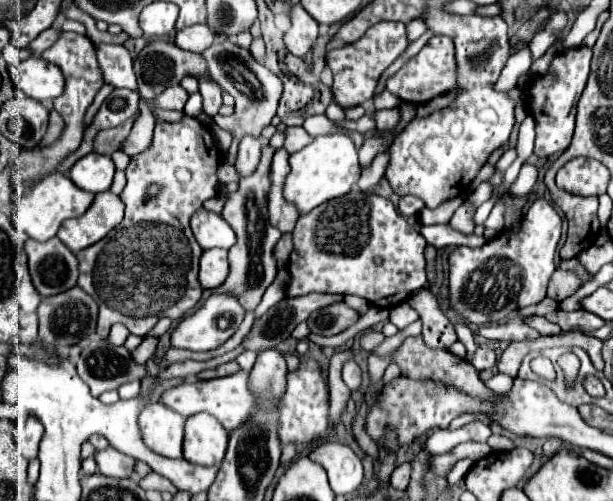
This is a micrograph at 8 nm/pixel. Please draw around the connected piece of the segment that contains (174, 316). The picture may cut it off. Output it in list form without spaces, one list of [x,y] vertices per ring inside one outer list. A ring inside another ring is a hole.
[[[185,117],[177,123],[157,123],[155,137],[147,151],[131,157],[127,167],[127,185],[121,193],[125,203],[125,219],[109,231],[101,241],[77,253],[79,259],[79,287],[95,299],[99,305],[97,319],[97,335],[107,339],[111,325],[123,323],[133,335],[145,335],[155,327],[161,317],[169,317],[171,321],[183,319],[203,295],[203,287],[199,285],[199,259],[203,249],[193,237],[189,227],[191,215],[203,207],[203,203],[217,195],[219,179],[217,167],[221,165],[223,155],[217,143],[211,137],[211,131],[193,117]],[[159,185],[159,193],[153,199],[147,199],[147,187]]]

